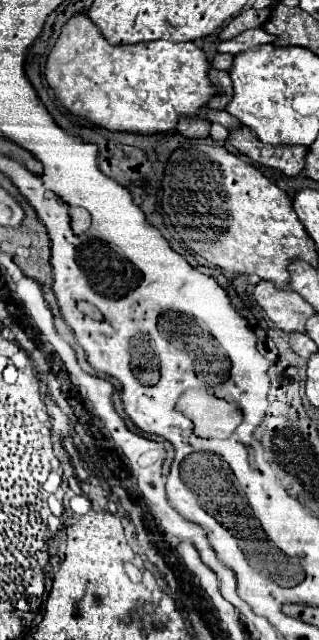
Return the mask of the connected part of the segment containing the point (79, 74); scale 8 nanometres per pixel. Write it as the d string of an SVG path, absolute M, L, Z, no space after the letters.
M73 16L61 30L57 44L53 46L45 78L55 90L59 102L75 116L81 116L111 132L133 132L133 134L165 134L177 128L179 118L195 118L199 110L219 94L217 86L209 80L209 62L201 48L193 42L173 44L169 40L153 40L131 46L111 46L95 24L85 16Z

